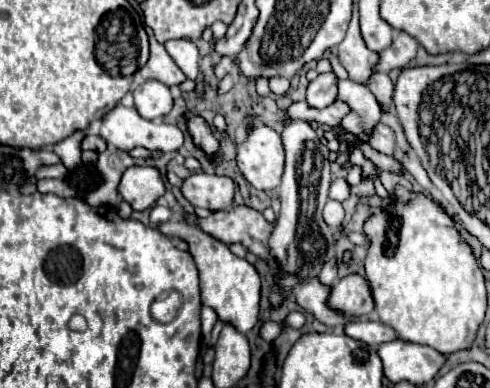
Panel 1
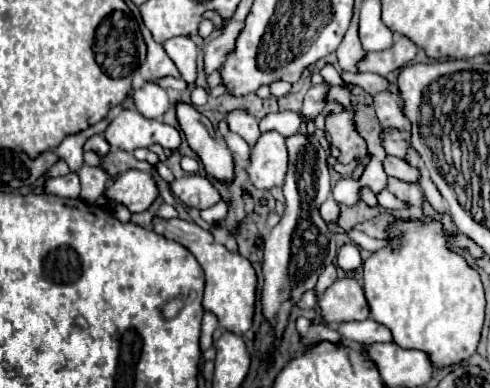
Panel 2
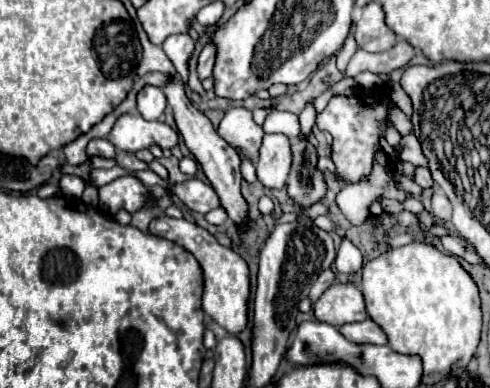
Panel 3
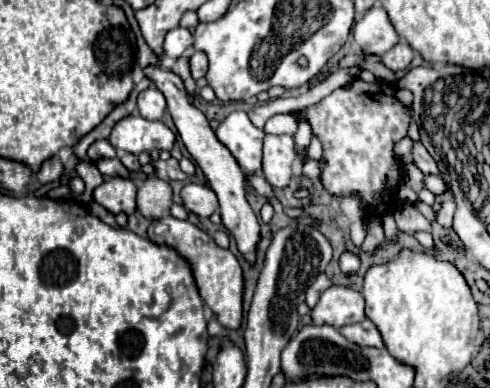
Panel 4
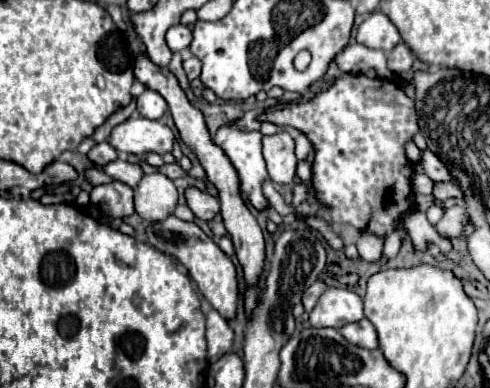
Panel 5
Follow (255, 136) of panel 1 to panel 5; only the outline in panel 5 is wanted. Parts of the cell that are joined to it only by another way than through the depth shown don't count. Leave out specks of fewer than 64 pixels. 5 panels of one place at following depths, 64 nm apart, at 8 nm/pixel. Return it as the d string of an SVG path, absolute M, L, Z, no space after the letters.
M264 150L266 170L272 182L290 184L296 174L296 156L294 150Z

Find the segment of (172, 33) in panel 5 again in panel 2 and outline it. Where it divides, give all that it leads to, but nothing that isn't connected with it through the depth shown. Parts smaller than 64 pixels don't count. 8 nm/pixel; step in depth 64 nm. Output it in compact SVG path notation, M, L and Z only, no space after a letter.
M176 36L176 38L170 38L164 42L164 50L172 58L176 68L180 70L182 78L188 84L194 84L194 80L196 80L196 56L198 56L196 44L188 36Z

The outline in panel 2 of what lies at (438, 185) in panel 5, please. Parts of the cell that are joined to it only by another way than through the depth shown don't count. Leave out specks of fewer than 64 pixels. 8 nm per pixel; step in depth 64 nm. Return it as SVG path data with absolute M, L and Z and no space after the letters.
M386 156L384 158L384 170L388 176L396 176L400 180L406 180L406 182L418 182L420 178L420 170L410 166L406 160L402 158L396 158L396 156Z

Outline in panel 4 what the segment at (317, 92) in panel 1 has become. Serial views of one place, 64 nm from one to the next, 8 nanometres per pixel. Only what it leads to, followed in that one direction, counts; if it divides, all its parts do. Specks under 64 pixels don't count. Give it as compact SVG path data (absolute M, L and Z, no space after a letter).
M300 118L300 126L298 126L298 132L296 132L296 136L294 136L296 146L298 146L298 148L308 148L308 146L310 146L310 138L312 138L312 128L310 128L308 120Z

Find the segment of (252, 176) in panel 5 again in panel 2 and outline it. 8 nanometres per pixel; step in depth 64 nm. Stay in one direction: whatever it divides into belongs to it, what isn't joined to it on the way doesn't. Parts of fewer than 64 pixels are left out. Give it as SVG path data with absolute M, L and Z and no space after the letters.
M236 110L236 112L230 112L226 116L226 120L228 120L228 126L232 132L242 136L250 146L256 144L258 136L260 136L260 128L258 128L258 120L254 116L250 116L244 110Z

